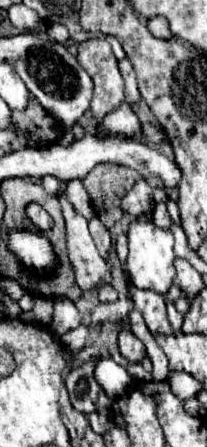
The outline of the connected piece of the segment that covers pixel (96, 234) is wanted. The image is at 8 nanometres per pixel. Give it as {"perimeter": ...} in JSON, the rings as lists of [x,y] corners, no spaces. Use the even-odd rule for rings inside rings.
{"perimeter":[[[95,217],[89,221],[89,231],[91,231],[91,237],[101,253],[103,259],[109,257],[109,247],[111,247],[111,237],[109,237],[109,231],[105,229],[105,225]]]}

